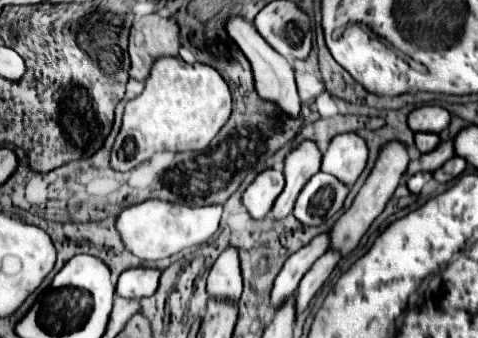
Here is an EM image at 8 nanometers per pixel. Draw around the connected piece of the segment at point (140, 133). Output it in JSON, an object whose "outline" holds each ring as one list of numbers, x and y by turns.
{"outline":[[160,58,152,66,144,92,126,104,122,130,112,148,112,166,126,172,162,150,204,150,228,122,230,112,228,84,212,66,186,64,182,58]]}

